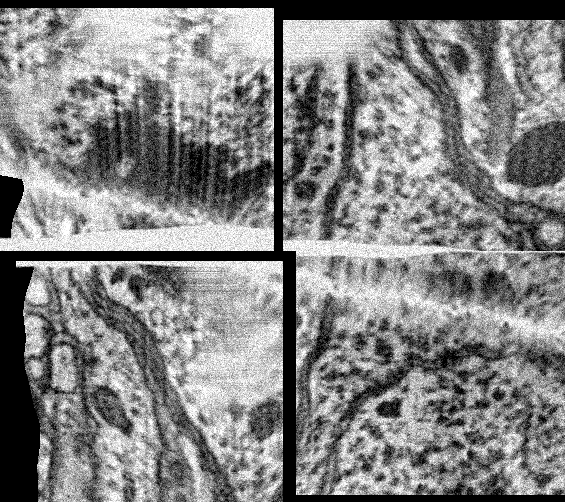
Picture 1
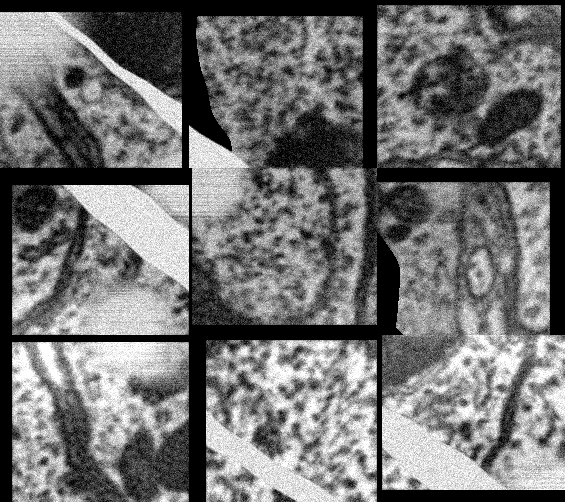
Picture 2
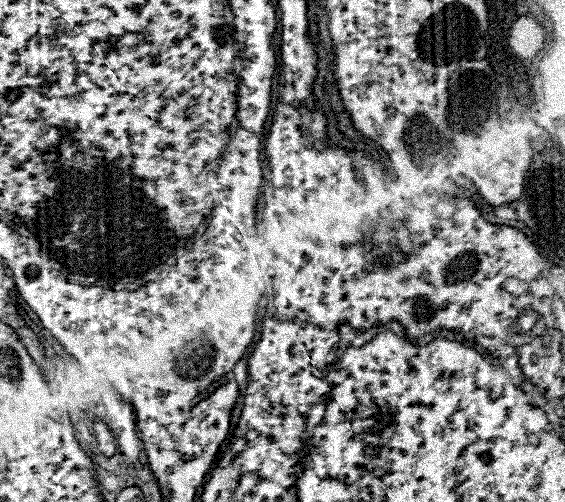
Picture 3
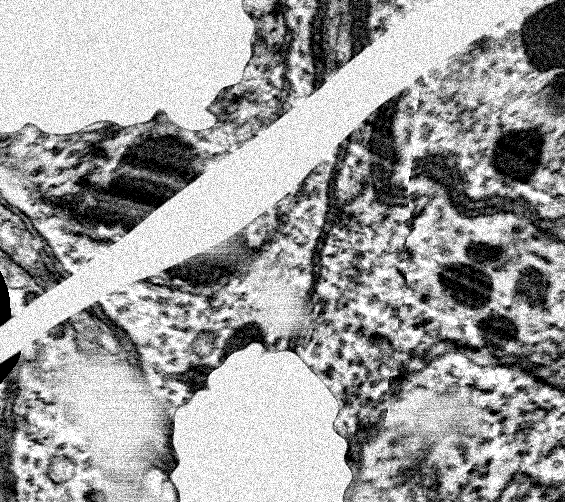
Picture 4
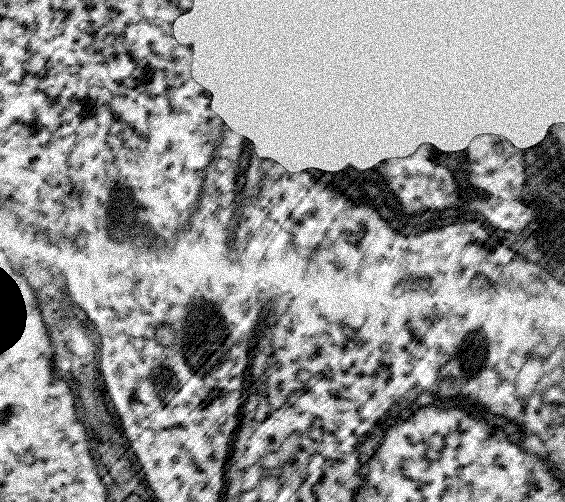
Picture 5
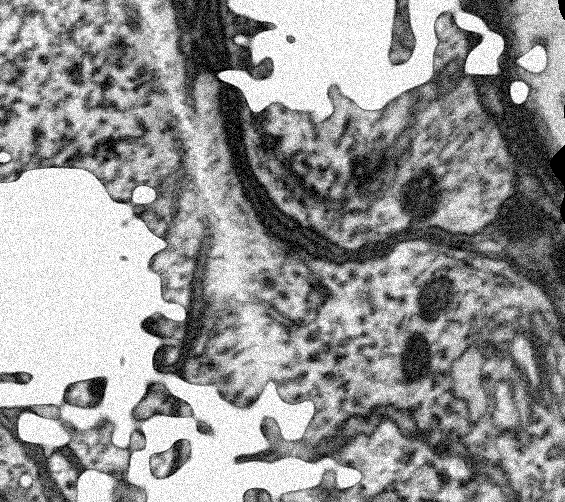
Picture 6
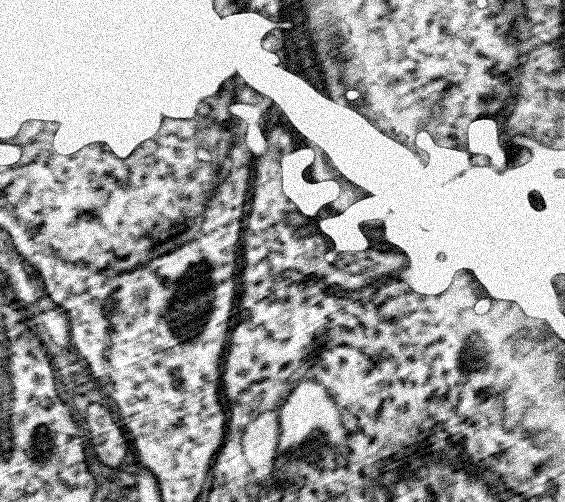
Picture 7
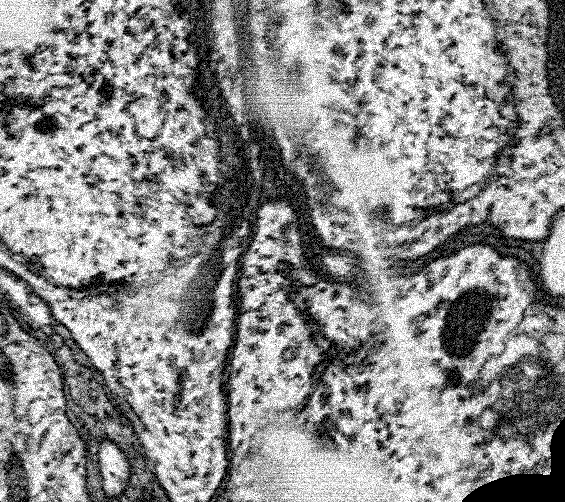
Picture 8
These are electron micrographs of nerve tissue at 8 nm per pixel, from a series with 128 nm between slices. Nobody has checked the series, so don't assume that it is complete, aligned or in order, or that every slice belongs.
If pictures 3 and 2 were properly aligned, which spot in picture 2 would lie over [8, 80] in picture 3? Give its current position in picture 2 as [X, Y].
[260, 61]

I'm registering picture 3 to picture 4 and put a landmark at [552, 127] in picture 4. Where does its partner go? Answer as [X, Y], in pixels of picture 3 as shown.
[475, 133]

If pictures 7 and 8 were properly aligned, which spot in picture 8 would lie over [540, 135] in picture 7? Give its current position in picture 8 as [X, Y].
[519, 163]

